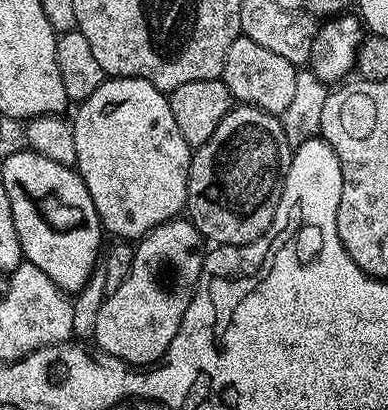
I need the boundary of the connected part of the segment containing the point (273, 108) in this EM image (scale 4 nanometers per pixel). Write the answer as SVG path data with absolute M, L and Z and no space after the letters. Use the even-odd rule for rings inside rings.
M241 35L236 38L236 42L232 42L232 46L228 46L228 58L224 58L220 79L226 83L231 97L239 105L281 114L295 95L298 72L299 69L288 62L288 58L280 58L280 54L272 54L272 50Z

